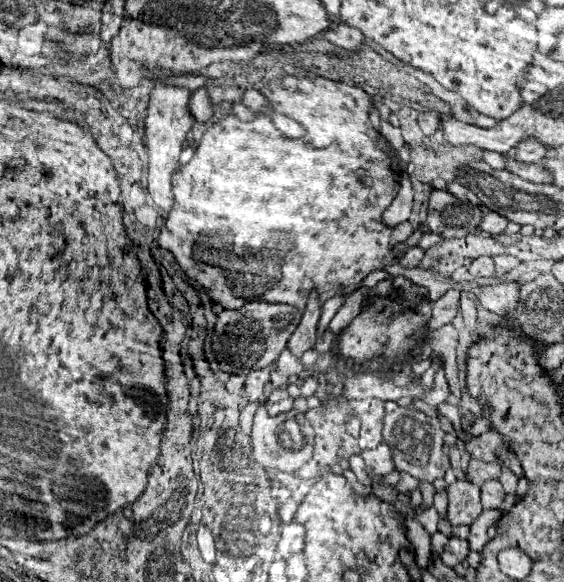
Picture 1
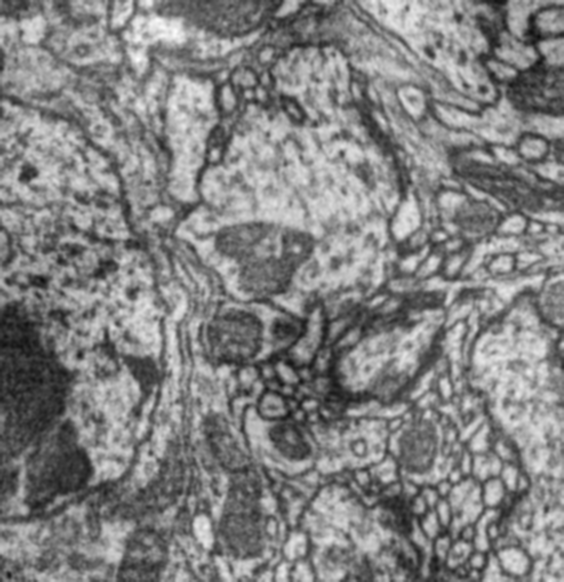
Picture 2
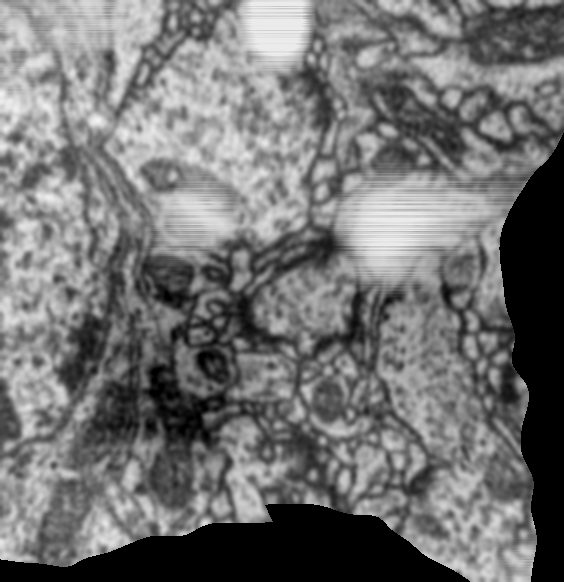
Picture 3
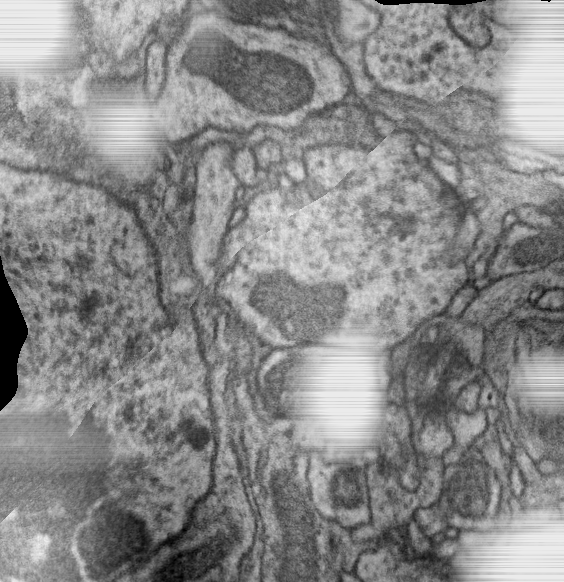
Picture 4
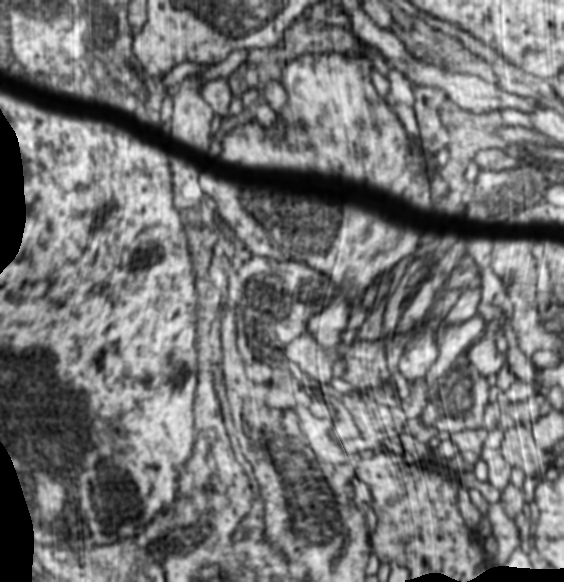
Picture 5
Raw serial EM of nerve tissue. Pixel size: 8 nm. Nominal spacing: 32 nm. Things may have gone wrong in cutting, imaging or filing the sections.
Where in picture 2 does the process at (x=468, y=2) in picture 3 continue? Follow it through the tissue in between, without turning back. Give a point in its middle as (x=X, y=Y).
(x=503, y=73)

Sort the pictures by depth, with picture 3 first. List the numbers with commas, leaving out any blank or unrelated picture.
3, 2, 1, 4, 5

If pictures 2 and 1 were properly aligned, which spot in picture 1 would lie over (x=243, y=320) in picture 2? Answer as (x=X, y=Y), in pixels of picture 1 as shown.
(x=245, y=324)

